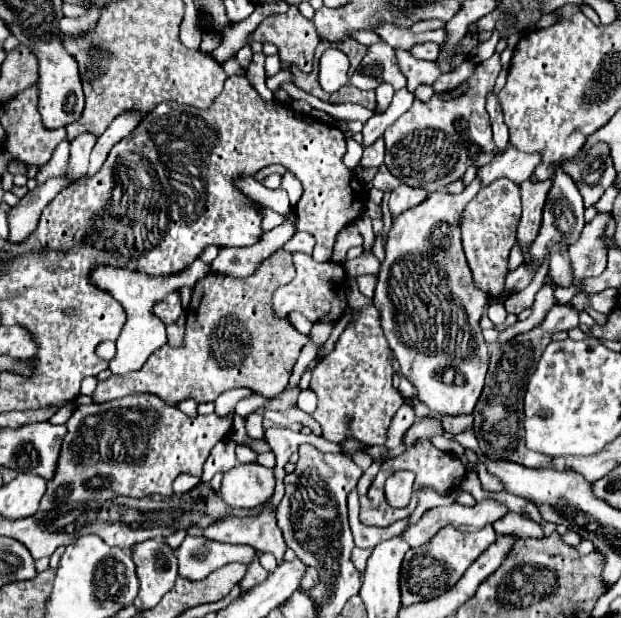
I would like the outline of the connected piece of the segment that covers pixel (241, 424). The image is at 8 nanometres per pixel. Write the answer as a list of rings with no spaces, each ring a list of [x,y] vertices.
[[[235,414],[233,420],[232,434],[229,434],[228,440],[237,445],[243,445],[248,434],[245,428],[245,419]]]

